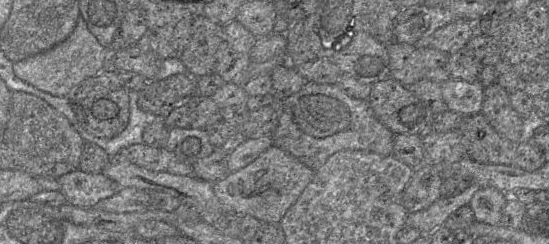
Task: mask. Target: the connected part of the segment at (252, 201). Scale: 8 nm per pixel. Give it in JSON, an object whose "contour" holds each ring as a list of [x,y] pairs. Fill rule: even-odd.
{"contour":[[[272,145],[247,166],[229,172],[214,182],[213,191],[228,213],[253,216],[262,223],[280,224],[314,176],[314,170],[285,150]]]}

